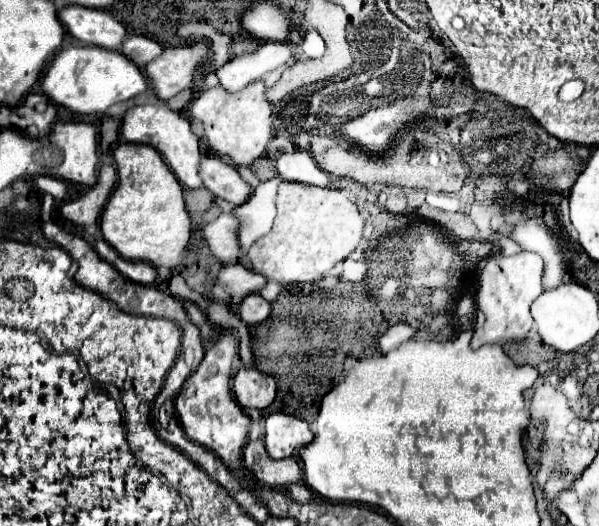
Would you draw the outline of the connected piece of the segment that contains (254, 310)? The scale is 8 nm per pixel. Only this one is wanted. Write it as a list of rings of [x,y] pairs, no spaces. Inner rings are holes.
[[[249,294],[239,306],[239,318],[249,326],[265,322],[269,314],[271,314],[271,304],[263,300],[259,294]]]

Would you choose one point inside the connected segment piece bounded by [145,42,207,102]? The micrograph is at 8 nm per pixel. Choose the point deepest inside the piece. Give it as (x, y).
(169, 73)

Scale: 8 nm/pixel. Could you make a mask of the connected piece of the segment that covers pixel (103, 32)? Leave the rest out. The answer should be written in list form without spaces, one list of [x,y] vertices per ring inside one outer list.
[[[67,6],[59,10],[59,20],[69,30],[71,36],[85,44],[95,44],[101,48],[119,50],[127,30],[117,22],[109,12],[85,8],[85,6]]]

